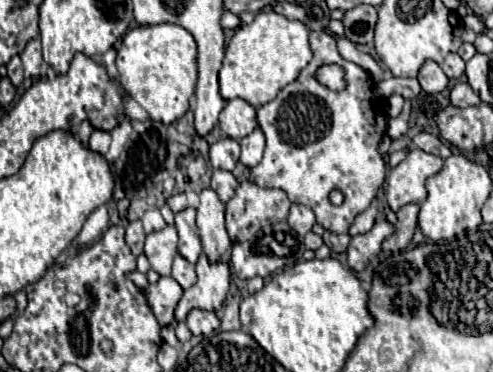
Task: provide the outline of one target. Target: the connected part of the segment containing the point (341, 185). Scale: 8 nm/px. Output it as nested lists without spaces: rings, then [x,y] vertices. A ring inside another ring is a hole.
[[[310,32],[310,48],[314,58],[300,76],[284,86],[272,102],[258,108],[258,124],[266,134],[266,150],[260,164],[250,170],[250,180],[262,188],[284,190],[290,202],[312,208],[318,224],[342,234],[348,232],[356,214],[370,206],[384,184],[386,164],[378,152],[378,142],[386,132],[388,114],[376,94],[372,76],[338,54],[332,34]],[[322,64],[340,64],[344,68],[348,80],[346,90],[332,92],[312,78]],[[334,188],[344,192],[342,206],[332,206],[328,200]]]

